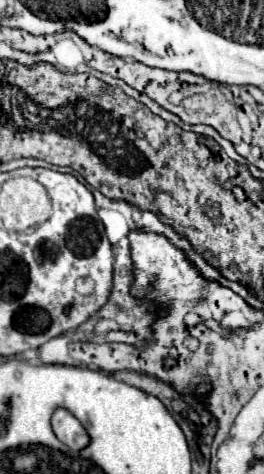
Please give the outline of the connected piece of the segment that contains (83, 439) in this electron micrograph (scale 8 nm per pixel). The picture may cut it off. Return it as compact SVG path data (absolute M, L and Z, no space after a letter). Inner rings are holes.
M58 408L52 416L52 430L60 442L72 450L82 450L90 444L86 428L64 408Z

